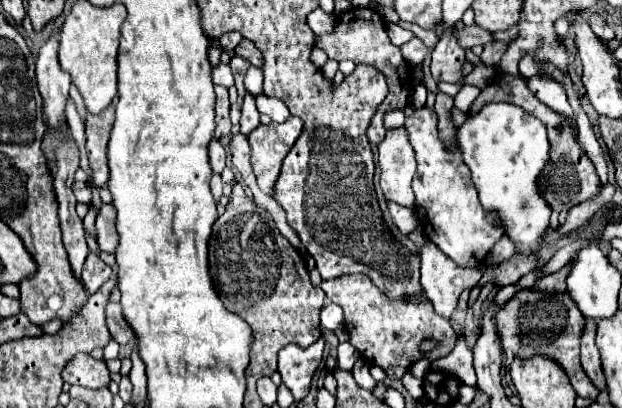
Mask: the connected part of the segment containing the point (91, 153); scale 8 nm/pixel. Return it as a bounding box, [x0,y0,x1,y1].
[85,106,115,186]

